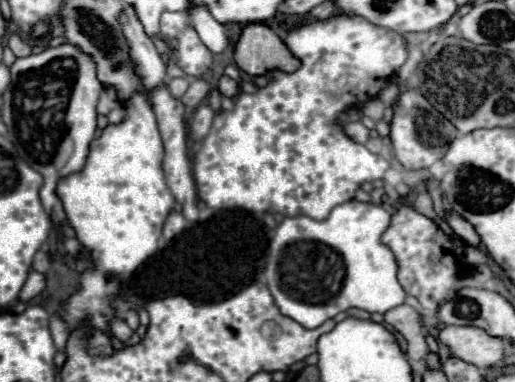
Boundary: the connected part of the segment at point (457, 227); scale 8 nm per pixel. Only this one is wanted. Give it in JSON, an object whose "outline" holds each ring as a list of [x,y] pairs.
{"outline":[[[448,212],[448,214],[446,214],[446,222],[448,222],[448,226],[452,228],[452,232],[454,232],[456,236],[460,236],[468,246],[474,246],[474,248],[480,246],[480,238],[478,238],[476,230],[474,230],[462,216],[458,216],[458,214],[454,214],[454,212]]]}

